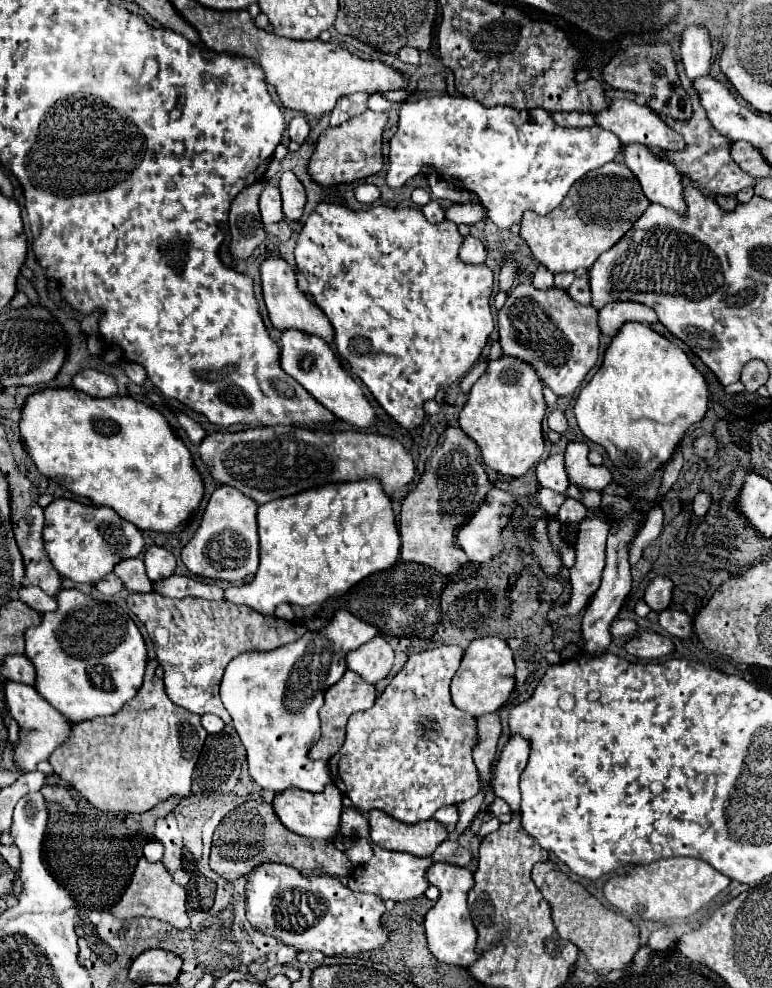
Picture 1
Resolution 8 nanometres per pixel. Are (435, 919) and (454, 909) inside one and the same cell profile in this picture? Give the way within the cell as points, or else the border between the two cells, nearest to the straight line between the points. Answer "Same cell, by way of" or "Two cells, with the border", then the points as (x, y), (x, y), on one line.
Same cell, by way of (444, 913)

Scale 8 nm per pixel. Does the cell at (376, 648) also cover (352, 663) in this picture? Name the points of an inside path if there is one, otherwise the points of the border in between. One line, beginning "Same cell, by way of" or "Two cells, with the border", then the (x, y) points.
Same cell, by way of (364, 653)

